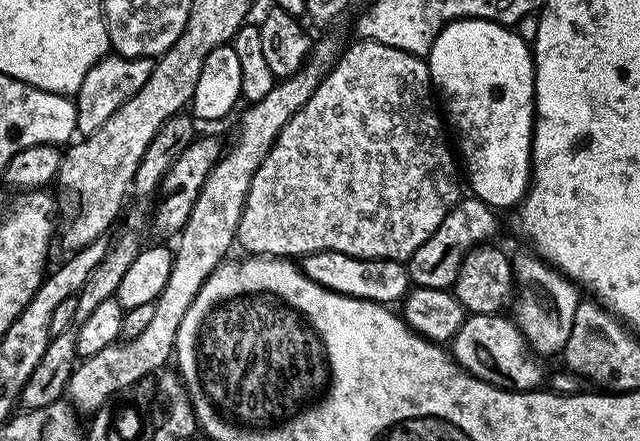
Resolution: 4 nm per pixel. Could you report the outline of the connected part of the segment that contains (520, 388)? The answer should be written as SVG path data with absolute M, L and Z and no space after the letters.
M467 314L451 339L450 352L467 373L499 389L530 393L539 390L546 381L545 362L532 352L522 331L508 315Z

